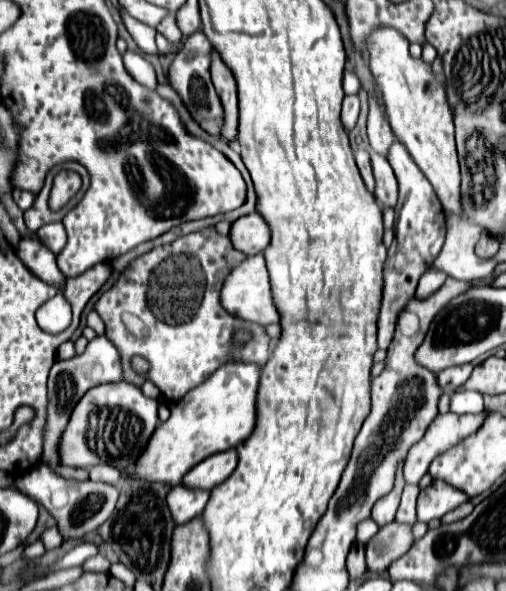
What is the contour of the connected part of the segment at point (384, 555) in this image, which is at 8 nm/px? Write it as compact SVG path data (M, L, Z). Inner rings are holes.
M390 522L380 528L380 534L372 538L366 546L366 566L370 572L382 574L388 566L398 560L412 546L412 530L410 526L398 526L398 522Z

